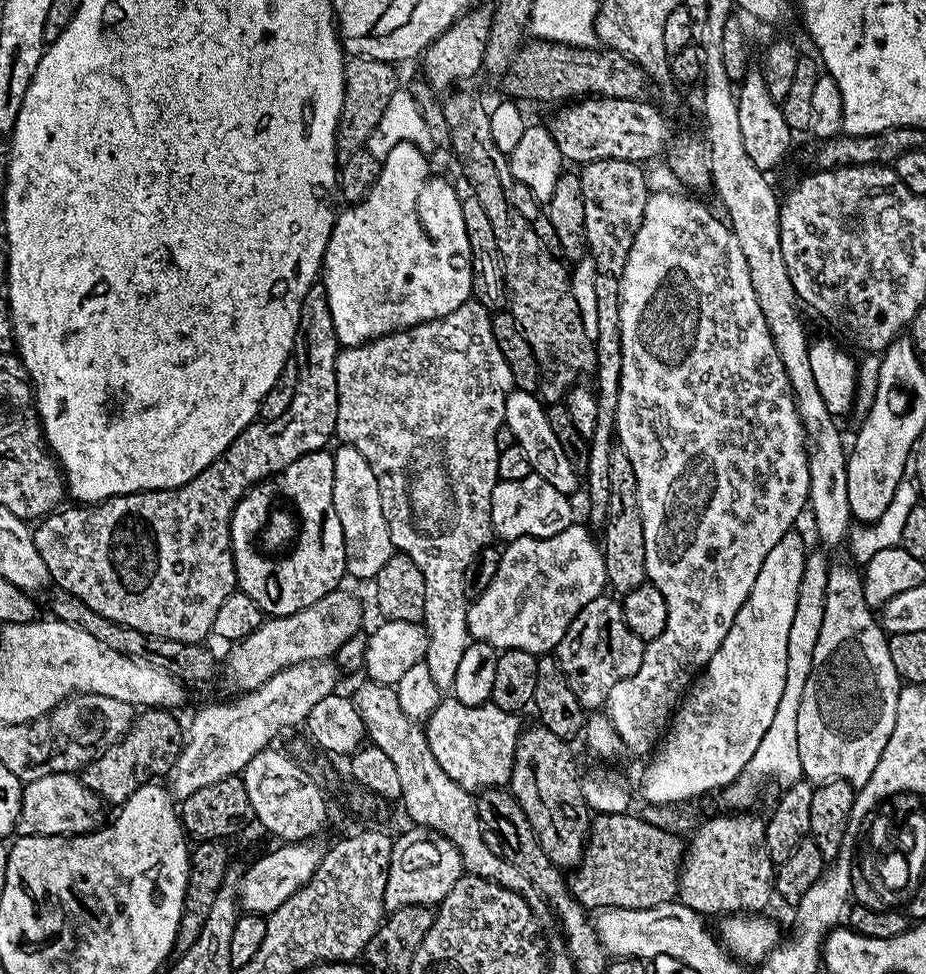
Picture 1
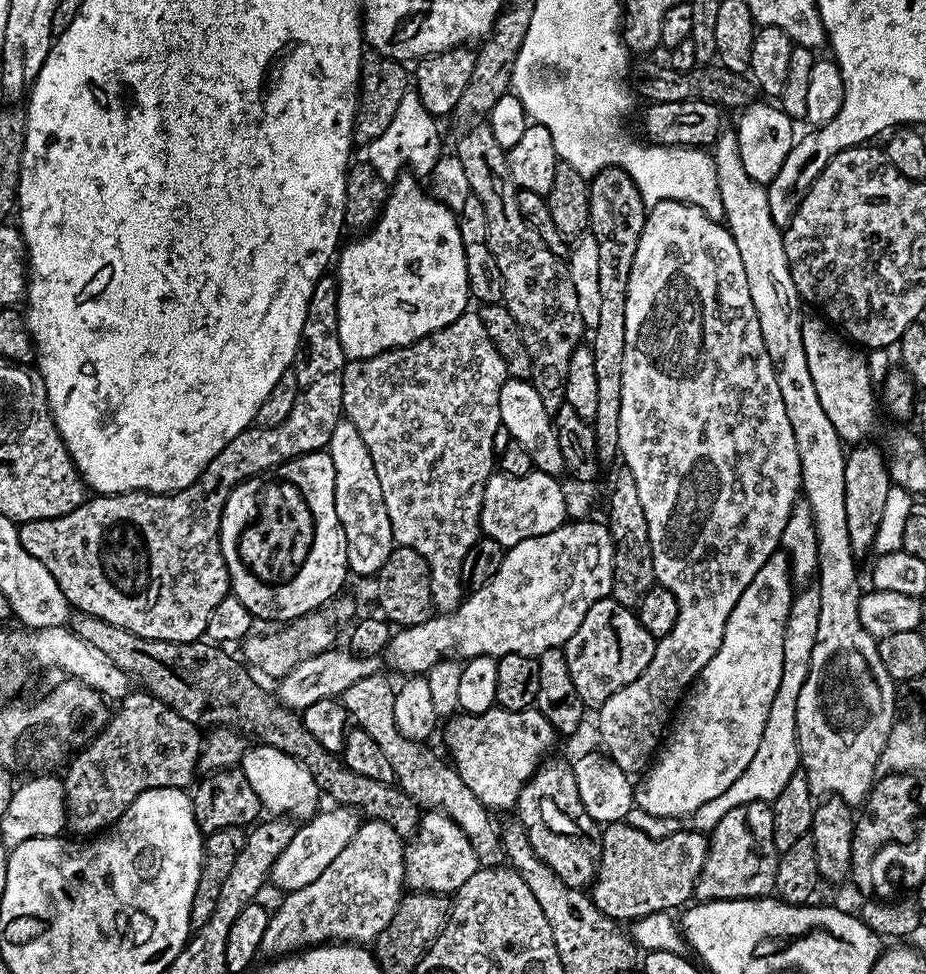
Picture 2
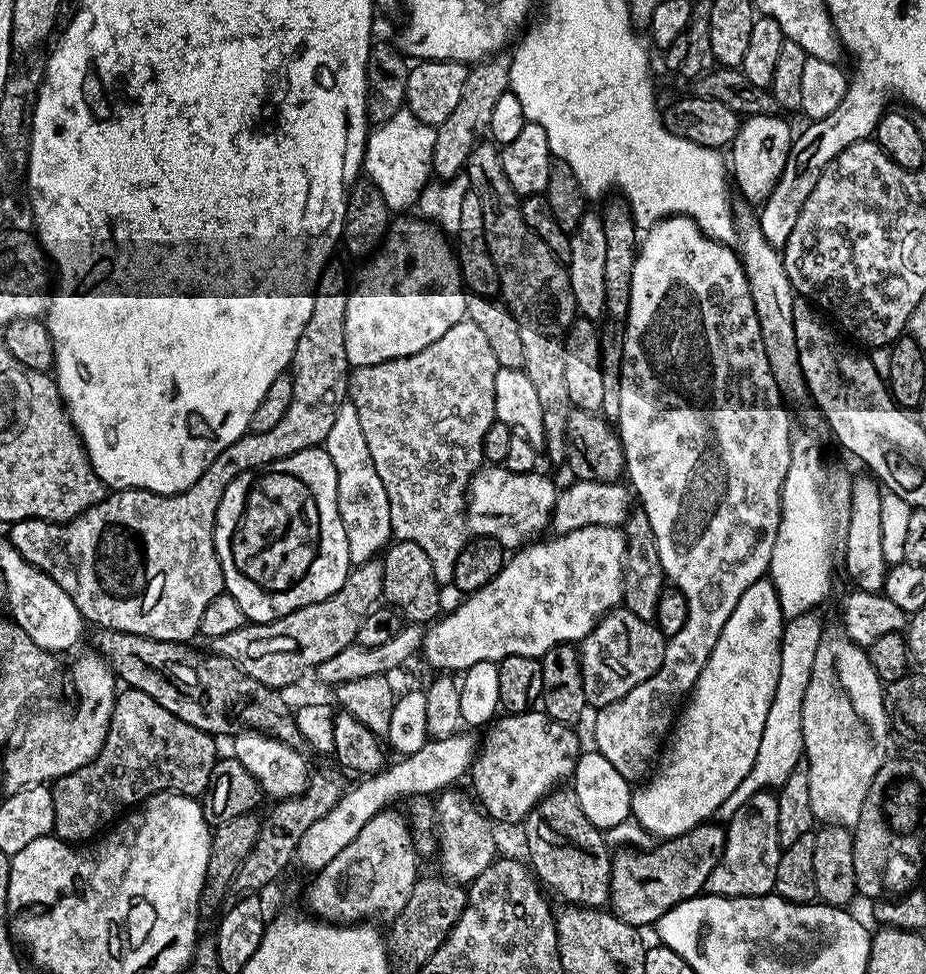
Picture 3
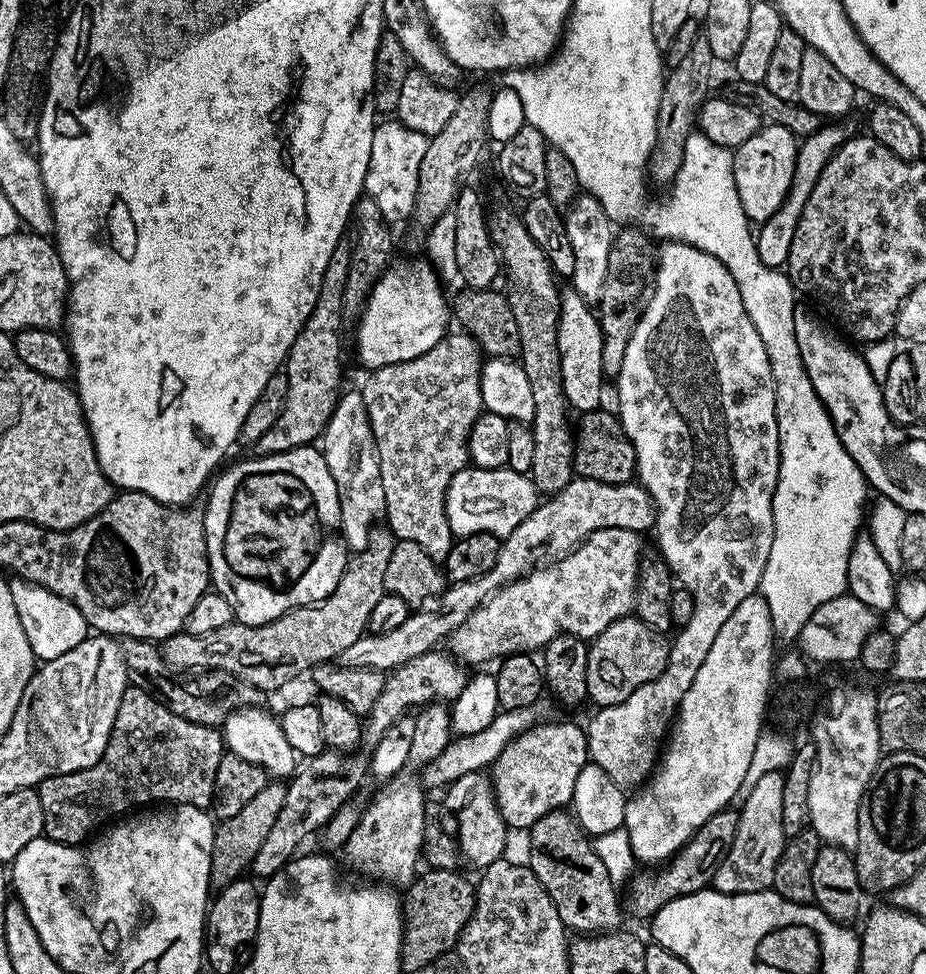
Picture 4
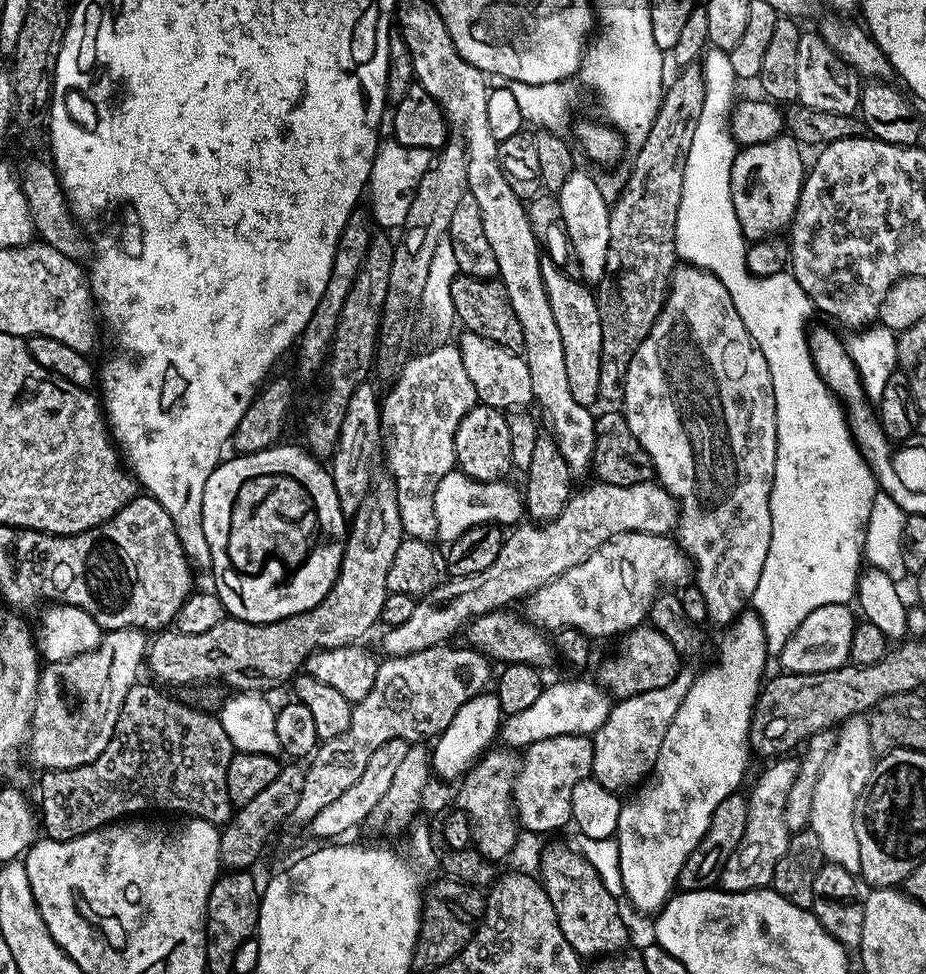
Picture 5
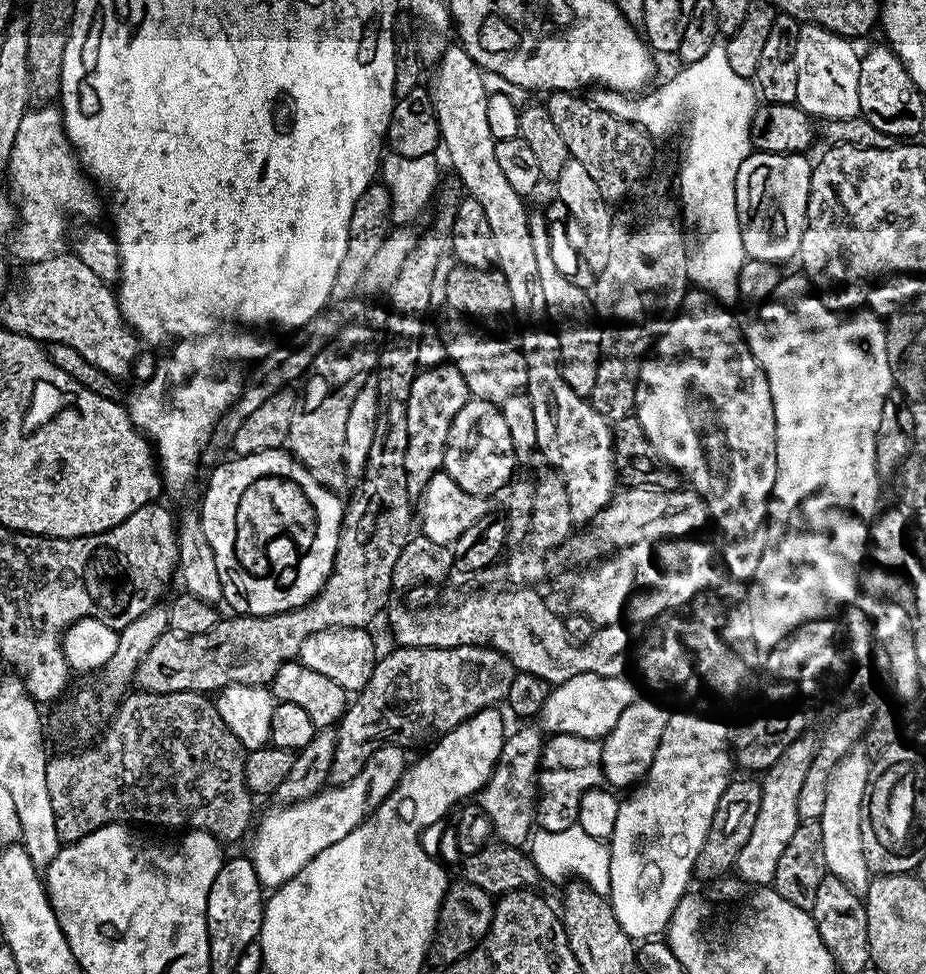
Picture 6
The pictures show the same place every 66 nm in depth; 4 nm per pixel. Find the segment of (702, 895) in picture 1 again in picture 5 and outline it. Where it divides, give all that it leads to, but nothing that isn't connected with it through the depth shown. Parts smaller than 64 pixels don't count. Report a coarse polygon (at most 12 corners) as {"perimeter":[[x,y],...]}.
{"perimeter":[[776,758],[747,793],[746,834],[726,892],[769,887],[786,854],[799,759]]}

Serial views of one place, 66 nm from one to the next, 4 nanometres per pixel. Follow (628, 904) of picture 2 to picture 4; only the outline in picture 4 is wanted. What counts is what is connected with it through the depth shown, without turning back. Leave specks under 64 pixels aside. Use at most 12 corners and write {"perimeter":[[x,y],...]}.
{"perimeter":[[715,812],[655,870],[630,880],[633,914],[705,891],[738,834]]}

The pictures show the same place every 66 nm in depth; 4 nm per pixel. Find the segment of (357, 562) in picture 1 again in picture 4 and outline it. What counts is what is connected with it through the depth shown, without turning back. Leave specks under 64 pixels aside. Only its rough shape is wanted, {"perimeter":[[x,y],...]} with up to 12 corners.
{"perimeter":[[345,391],[324,427],[340,535],[363,550],[384,491],[363,391]]}

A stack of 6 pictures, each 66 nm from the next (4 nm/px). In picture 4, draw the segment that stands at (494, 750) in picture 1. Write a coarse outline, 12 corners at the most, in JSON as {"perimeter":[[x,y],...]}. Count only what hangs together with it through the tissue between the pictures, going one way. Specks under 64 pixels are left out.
{"perimeter":[[537,722],[490,768],[509,829],[571,805],[581,725]]}

